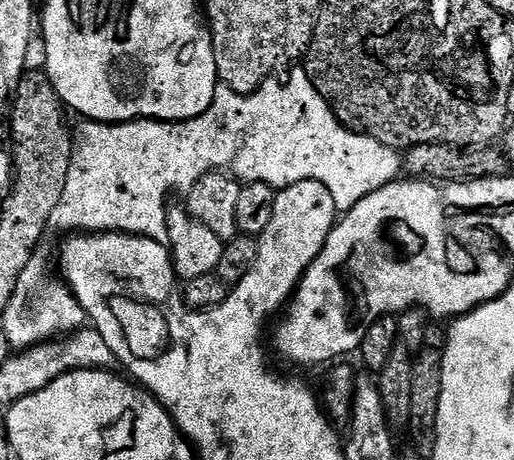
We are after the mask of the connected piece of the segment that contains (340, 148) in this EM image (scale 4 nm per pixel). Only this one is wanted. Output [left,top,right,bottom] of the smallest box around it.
[50,66,401,242]

